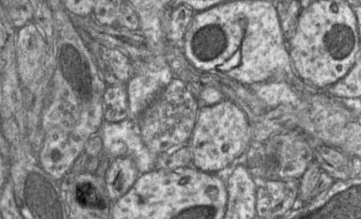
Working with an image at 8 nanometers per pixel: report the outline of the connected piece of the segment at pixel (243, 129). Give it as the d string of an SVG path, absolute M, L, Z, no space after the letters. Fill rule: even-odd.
M224 99L212 105L201 107L190 140L187 142L192 154L192 166L202 172L222 175L238 161L244 158L244 154L251 143L251 128L245 112L233 101Z

